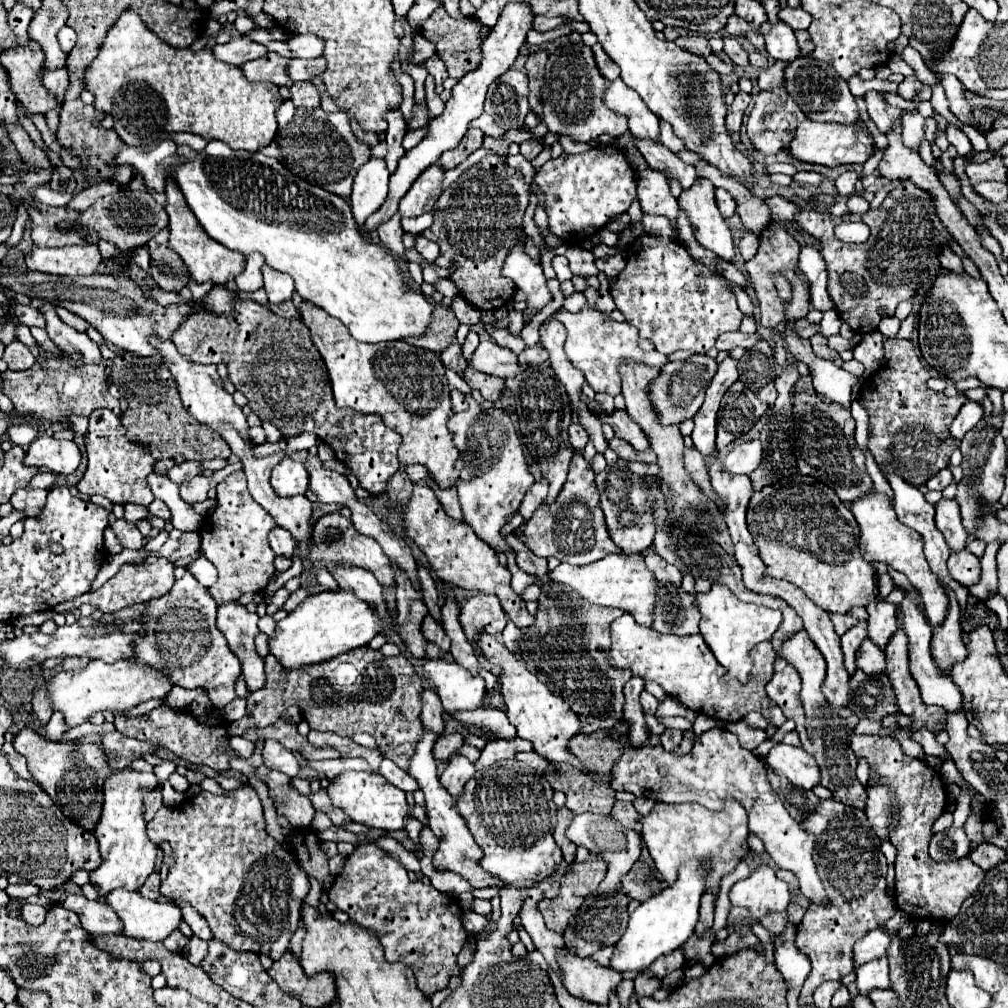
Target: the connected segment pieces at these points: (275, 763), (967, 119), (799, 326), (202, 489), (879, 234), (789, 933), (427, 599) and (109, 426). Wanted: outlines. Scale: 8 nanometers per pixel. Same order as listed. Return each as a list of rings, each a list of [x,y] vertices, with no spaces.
[[[264,742],[262,760],[268,768],[278,770],[290,778],[296,778],[300,772],[300,762],[298,762],[296,754],[278,746],[278,742]]]
[[[940,76],[940,82],[946,90],[946,98],[948,98],[948,104],[950,104],[950,110],[964,122],[966,125],[973,126],[974,119],[972,118],[972,112],[970,112],[970,105],[964,98],[964,92],[962,92],[962,82],[956,78],[956,76]]]
[[[796,320],[794,322],[794,330],[800,338],[810,338],[814,334],[818,334],[818,326],[816,324],[808,324],[806,320]]]
[[[236,462],[236,464],[228,464],[226,468],[214,472],[212,478],[206,478],[206,476],[198,474],[198,476],[194,476],[190,482],[182,482],[182,484],[180,484],[180,488],[182,488],[182,500],[188,502],[188,504],[204,502],[204,500],[206,500],[206,492],[210,490],[210,486],[214,488],[214,486],[216,486],[218,482],[222,482],[228,474],[242,469],[243,465],[240,464],[240,462]]]
[[[906,178],[894,188],[878,210],[866,214],[848,214],[846,220],[862,220],[870,226],[870,238],[862,244],[844,244],[834,236],[834,226],[840,218],[830,212],[802,210],[798,224],[804,232],[826,242],[822,256],[828,270],[828,294],[832,296],[842,320],[850,324],[856,334],[876,332],[882,316],[878,308],[884,306],[888,316],[894,316],[902,300],[916,296],[918,290],[928,290],[936,276],[940,276],[940,252],[952,246],[952,234],[940,222],[930,192],[914,186]]]
[[[786,910],[786,926],[782,932],[776,934],[774,940],[774,958],[776,968],[782,972],[784,982],[788,984],[788,990],[802,988],[810,972],[810,960],[796,946],[796,924],[790,920],[788,910]]]
[[[418,566],[418,572],[420,572],[420,584],[422,584],[422,594],[424,594],[424,604],[428,606],[430,610],[430,616],[442,624],[442,618],[440,618],[440,606],[438,606],[438,590],[436,590],[436,584],[430,576],[430,572],[424,568],[424,566]]]
[[[94,410],[90,414],[90,424],[84,442],[86,442],[88,465],[84,478],[76,486],[82,494],[100,494],[112,500],[114,504],[134,502],[134,504],[148,506],[154,500],[150,486],[146,484],[146,476],[154,470],[156,460],[150,456],[150,452],[144,446],[134,446],[132,452],[130,442],[126,438],[126,430],[114,412]]]

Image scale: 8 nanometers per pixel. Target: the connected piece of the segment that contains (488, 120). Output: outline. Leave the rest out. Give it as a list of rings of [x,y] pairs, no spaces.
[[[482,114],[480,118],[476,118],[470,126],[480,128],[486,136],[492,136],[492,138],[502,138],[502,136],[506,134],[506,130],[504,130],[504,128],[500,128],[500,126],[494,122],[494,118],[492,118],[492,116],[488,116],[488,114]]]

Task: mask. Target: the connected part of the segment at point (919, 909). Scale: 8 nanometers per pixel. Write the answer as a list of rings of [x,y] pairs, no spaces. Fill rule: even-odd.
[[[852,734],[850,748],[858,760],[868,760],[872,782],[886,782],[888,790],[894,792],[898,800],[900,820],[898,826],[890,832],[890,842],[896,846],[896,906],[910,918],[950,922],[958,914],[962,902],[982,882],[984,870],[976,866],[969,856],[942,864],[932,862],[928,856],[932,824],[946,808],[946,788],[942,776],[924,760],[906,756],[900,742],[892,736]]]

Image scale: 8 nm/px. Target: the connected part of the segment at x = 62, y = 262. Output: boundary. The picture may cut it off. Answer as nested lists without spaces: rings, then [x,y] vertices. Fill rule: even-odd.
[[[96,244],[64,246],[64,248],[38,248],[34,246],[26,256],[26,266],[44,274],[60,276],[88,276],[98,270],[102,256]]]

